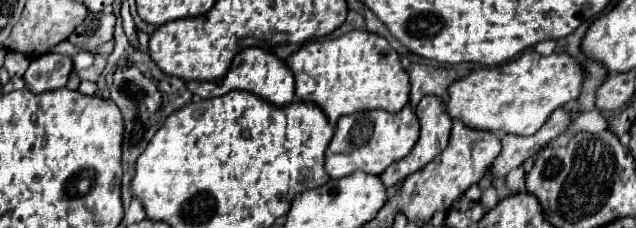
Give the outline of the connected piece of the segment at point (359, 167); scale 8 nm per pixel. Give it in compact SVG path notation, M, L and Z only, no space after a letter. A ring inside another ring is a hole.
M409 105L397 115L389 115L387 111L363 111L345 115L337 121L335 135L327 147L325 171L331 179L341 179L355 171L381 175L391 163L409 155L417 139L419 139L419 121Z

